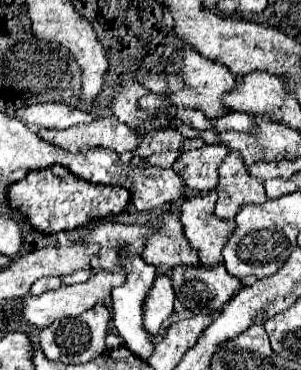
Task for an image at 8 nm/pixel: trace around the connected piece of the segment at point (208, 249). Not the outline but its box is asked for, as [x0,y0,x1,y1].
[180,190,234,266]

